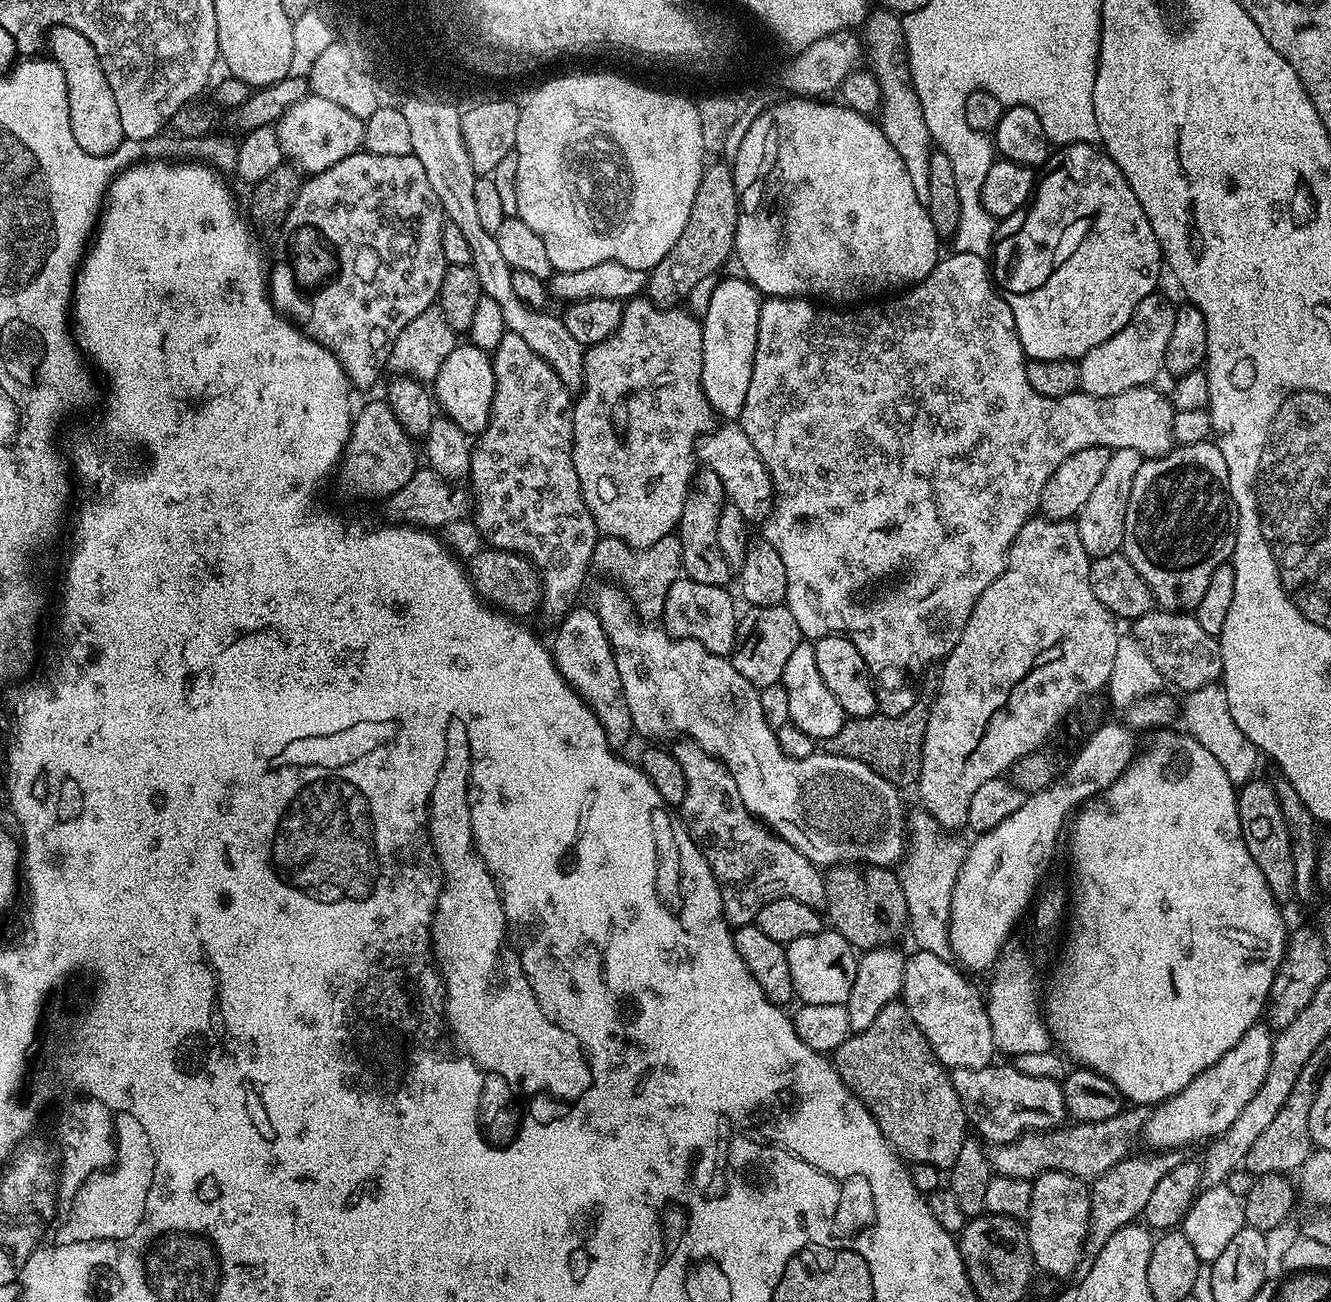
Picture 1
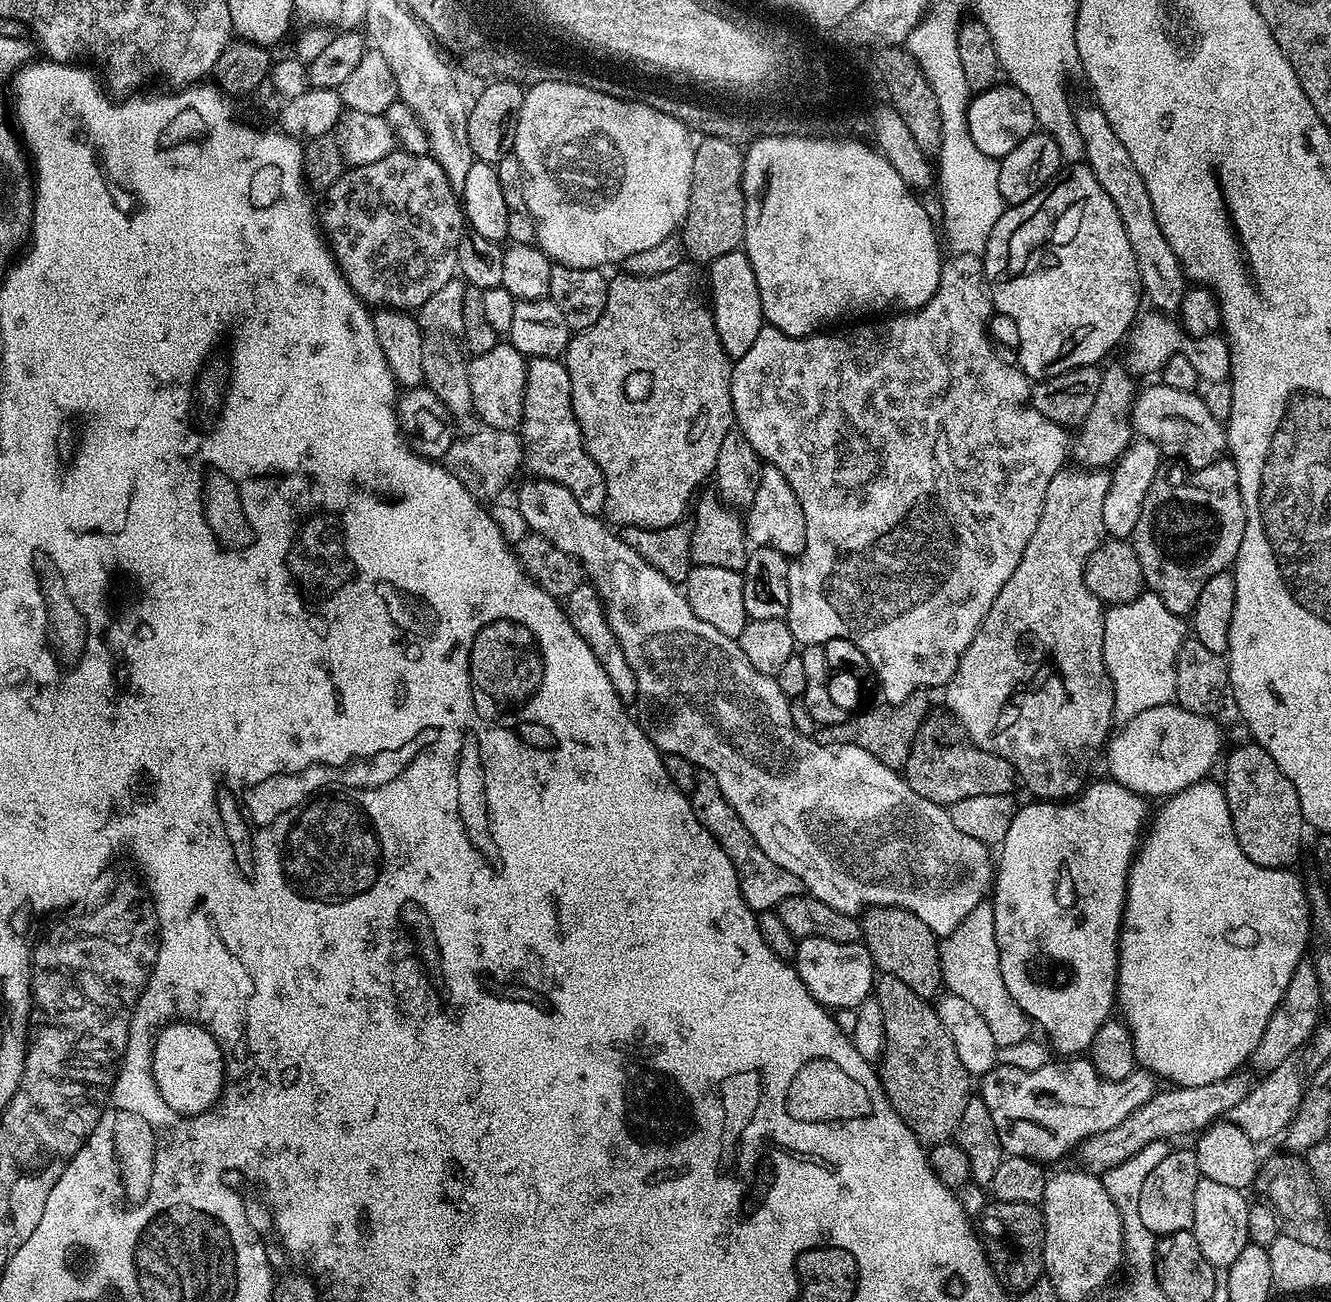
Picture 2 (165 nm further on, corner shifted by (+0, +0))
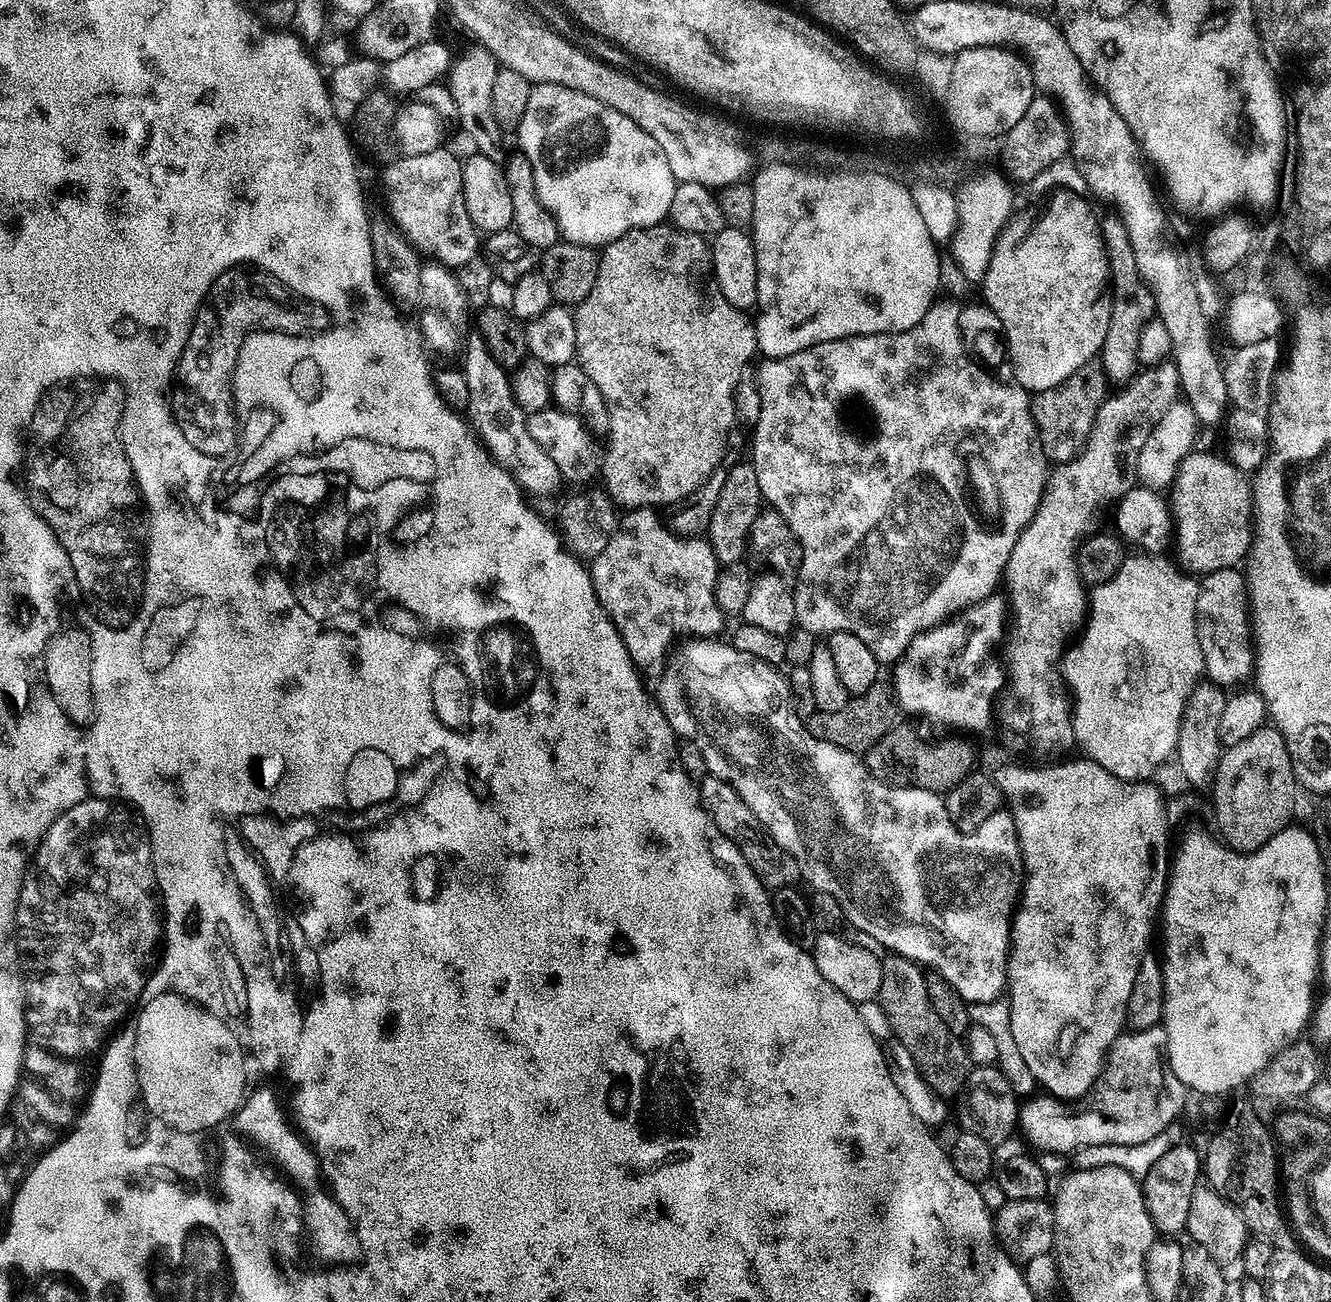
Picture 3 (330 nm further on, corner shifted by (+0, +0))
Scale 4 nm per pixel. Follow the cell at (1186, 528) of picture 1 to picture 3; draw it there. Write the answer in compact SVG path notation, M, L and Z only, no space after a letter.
M1194 450L1182 461L1170 489L1174 546L1176 542L1174 560L1188 574L1237 567L1252 547L1252 486L1249 477L1239 472L1223 455L1200 451Z

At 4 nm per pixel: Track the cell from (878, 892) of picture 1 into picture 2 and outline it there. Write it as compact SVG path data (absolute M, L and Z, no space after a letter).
M870 908L859 917L859 922L862 943L881 973L902 978L914 994L926 1001L941 995L944 980L938 937L918 914L910 914L905 908Z

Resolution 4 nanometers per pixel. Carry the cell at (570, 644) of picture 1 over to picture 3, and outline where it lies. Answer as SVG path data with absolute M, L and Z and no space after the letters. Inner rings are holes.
M633 508L625 511L622 523L606 542L606 550L590 562L592 585L598 602L604 608L616 627L618 634L637 669L645 673L659 673L669 653L668 639L676 628L689 628L698 638L716 638L721 635L726 617L714 598L718 561L714 550L704 538L685 538L676 535L665 521L660 520L661 513L654 508ZM624 560L640 560L640 576L632 576L632 568Z

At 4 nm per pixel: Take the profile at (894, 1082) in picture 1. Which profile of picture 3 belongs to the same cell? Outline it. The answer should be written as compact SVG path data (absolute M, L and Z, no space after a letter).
M895 954L885 955L880 965L882 986L878 999L884 1016L892 1027L892 1036L900 1039L901 1046L908 1051L909 1058L913 1060L909 1061L936 1096L955 1097L970 1071L970 1061L965 1045L948 1029L946 1022L938 1018L924 985L925 973L916 961Z

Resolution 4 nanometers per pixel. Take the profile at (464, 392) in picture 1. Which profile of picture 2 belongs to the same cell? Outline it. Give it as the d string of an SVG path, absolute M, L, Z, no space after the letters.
M498 342L494 350L486 354L472 356L467 361L470 392L473 395L472 407L480 415L479 423L489 428L506 430L519 429L524 418L524 391L526 390L526 370L528 360L510 342Z

